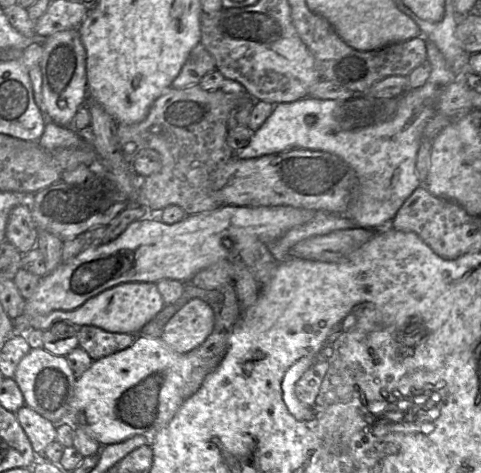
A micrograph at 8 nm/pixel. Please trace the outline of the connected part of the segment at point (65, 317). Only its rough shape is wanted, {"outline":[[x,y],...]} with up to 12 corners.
{"outline":[[128,282],[74,310],[34,316],[139,334],[164,305],[156,283]]}

